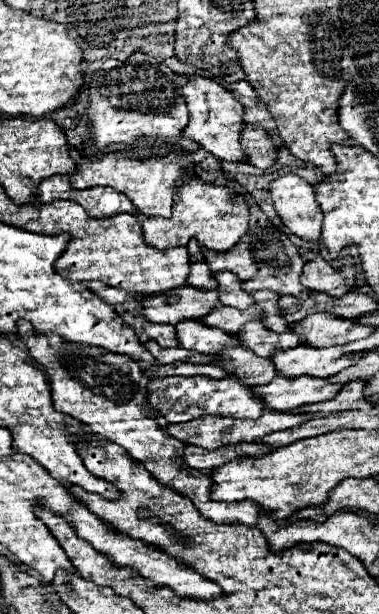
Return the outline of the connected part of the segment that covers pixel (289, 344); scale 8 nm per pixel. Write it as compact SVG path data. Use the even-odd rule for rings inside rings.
M259 320L245 324L245 328L241 328L241 332L237 332L237 336L241 336L241 346L257 352L257 356L271 356L277 348L287 350L287 348L295 348L297 344L301 344L299 336L295 332L275 334L275 332L263 328L263 324Z

